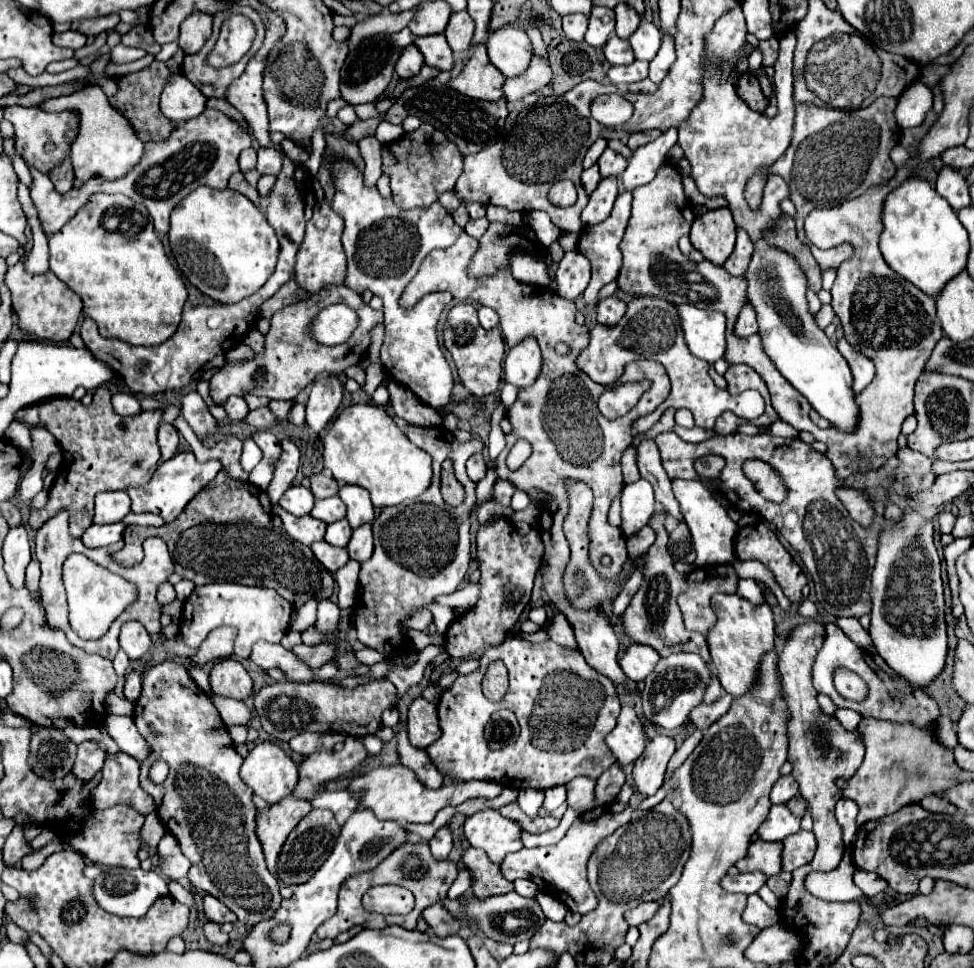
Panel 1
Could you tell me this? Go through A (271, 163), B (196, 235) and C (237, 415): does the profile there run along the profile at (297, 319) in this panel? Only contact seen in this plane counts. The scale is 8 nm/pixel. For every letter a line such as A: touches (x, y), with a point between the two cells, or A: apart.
A: apart
B: apart
C: touches (231, 396)

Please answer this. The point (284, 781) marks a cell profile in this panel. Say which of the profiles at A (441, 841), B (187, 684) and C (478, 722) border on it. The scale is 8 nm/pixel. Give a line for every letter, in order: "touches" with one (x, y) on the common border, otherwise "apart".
A: apart
B: touches (243, 778)
C: apart

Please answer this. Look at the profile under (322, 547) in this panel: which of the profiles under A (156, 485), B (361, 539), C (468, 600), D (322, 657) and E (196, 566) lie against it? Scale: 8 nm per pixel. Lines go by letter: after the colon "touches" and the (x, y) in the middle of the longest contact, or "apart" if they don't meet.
A: apart
B: touches (347, 553)
C: apart
D: apart
E: touches (320, 561)

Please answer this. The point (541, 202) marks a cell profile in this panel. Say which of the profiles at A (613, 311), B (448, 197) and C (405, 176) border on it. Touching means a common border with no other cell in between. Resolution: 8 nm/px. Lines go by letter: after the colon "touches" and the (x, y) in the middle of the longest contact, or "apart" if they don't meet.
A: apart
B: touches (457, 195)
C: touches (461, 172)

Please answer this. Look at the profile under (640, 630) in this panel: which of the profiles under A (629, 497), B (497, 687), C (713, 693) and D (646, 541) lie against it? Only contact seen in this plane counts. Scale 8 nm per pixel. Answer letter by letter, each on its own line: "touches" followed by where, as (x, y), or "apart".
A: touches (651, 516)
B: apart
C: apart
D: touches (650, 545)

